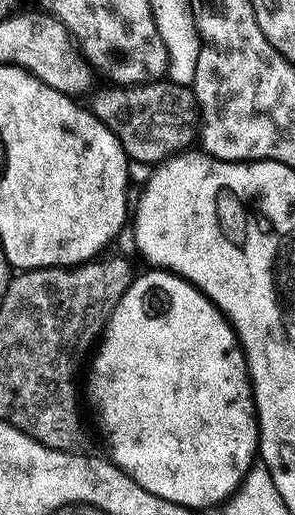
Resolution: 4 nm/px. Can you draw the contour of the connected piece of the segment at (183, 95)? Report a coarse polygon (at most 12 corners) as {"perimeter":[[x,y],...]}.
{"perimeter":[[171,80],[105,86],[88,108],[129,160],[189,149],[198,102]]}

